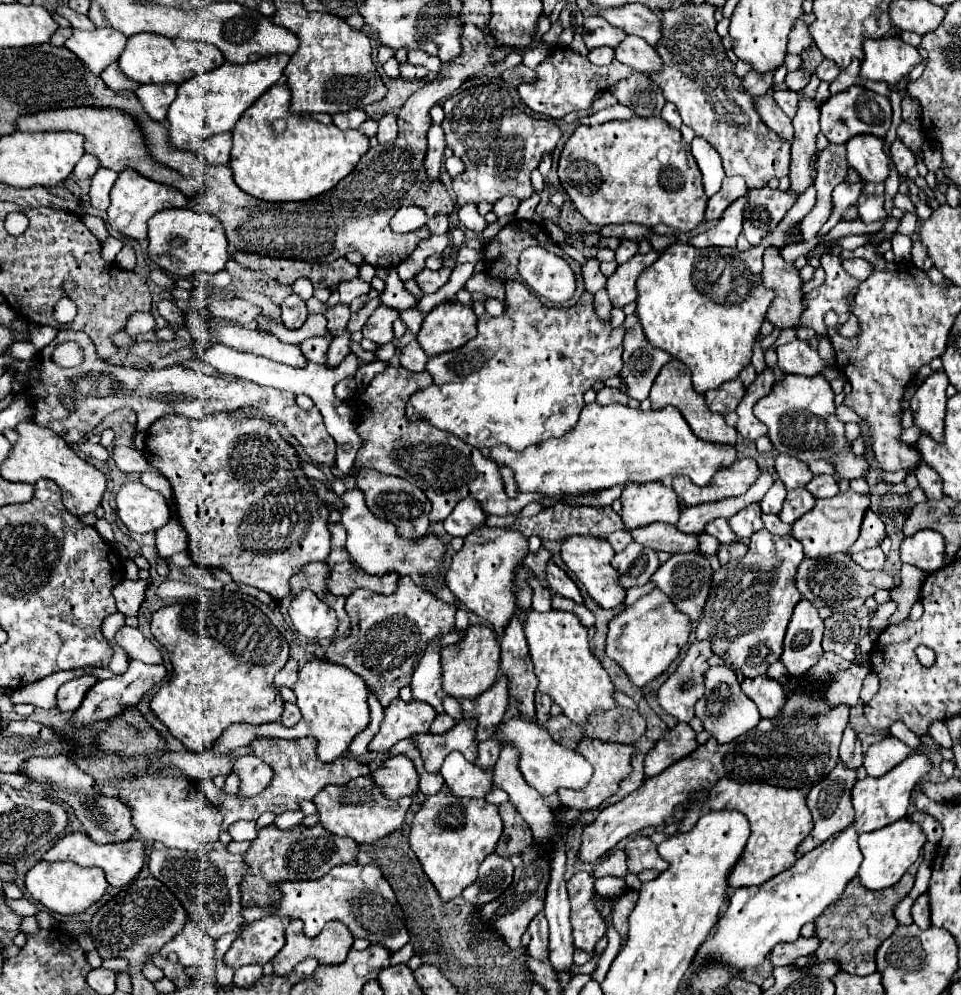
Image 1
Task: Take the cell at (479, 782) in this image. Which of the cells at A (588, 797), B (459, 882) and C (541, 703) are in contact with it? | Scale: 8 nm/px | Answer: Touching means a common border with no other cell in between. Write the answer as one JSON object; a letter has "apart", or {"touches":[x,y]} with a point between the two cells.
{"A":"apart","B":{"touches":[459,796]},"C":"apart"}

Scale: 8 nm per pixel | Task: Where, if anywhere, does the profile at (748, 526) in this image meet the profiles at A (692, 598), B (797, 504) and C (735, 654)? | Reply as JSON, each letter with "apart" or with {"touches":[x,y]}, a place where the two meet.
{"A":"apart","B":"apart","C":{"touches":[754,533]}}

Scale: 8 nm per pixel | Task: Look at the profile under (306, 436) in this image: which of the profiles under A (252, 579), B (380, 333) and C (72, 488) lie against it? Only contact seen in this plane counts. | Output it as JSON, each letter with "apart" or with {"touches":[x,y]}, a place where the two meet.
{"A":{"touches":[195,418]},"B":"apart","C":{"touches":[52,430]}}

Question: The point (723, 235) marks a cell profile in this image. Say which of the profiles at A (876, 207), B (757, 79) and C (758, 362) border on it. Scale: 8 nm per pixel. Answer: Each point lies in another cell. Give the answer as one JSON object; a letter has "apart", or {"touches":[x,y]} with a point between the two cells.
{"A":"apart","B":"apart","C":"apart"}

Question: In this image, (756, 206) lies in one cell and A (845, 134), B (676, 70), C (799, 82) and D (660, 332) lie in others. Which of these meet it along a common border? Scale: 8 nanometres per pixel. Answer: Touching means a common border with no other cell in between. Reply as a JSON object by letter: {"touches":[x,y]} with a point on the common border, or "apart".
{"A":"apart","B":{"touches":[757,187]},"C":"apart","D":{"touches":[777,224]}}

